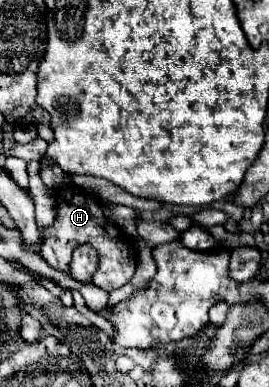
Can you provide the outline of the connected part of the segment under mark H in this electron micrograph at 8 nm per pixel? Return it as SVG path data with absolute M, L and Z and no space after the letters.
M70 184L64 190L58 192L58 208L56 208L56 220L50 228L44 230L44 238L46 242L42 244L42 258L56 270L66 270L70 256L74 252L74 248L78 246L92 246L98 256L100 256L100 270L94 274L94 284L106 292L112 292L120 286L124 286L126 282L130 282L134 268L136 268L136 250L126 242L126 238L104 218L102 208L96 202L96 196L92 196L90 192Z

